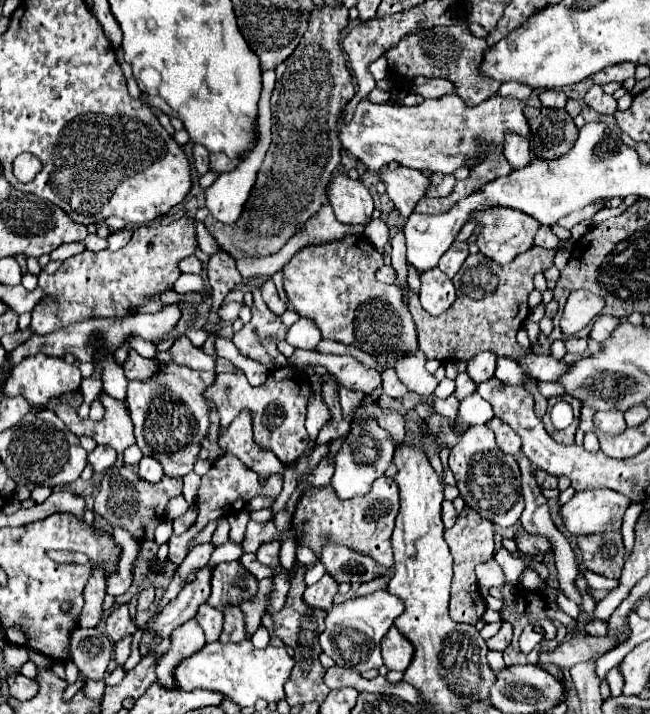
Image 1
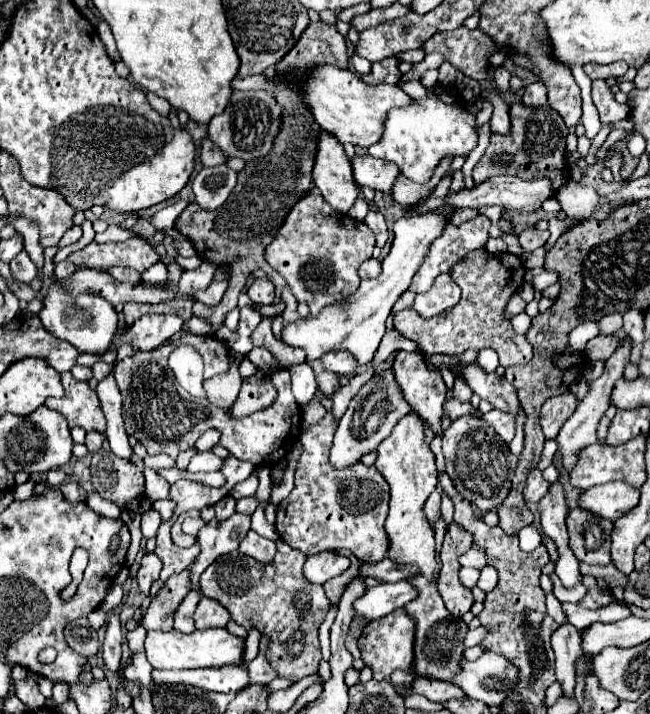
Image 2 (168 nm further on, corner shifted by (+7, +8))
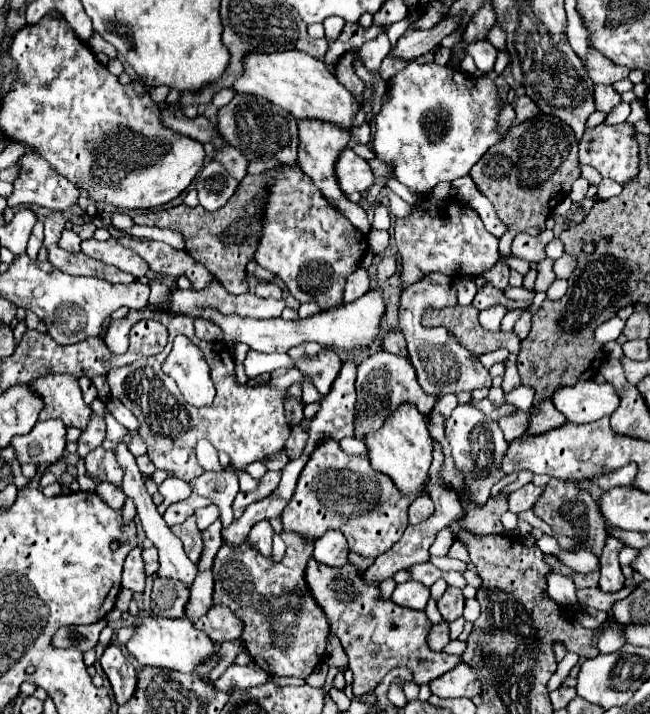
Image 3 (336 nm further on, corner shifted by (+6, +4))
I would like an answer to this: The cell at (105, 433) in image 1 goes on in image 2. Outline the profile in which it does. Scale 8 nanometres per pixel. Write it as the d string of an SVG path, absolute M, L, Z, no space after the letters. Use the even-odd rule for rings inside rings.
M71 372L61 374L61 384L65 388L63 398L49 398L45 402L47 408L61 412L69 426L81 426L87 432L105 432L105 416L101 414L99 398L97 394L89 388L87 382L79 382L73 378Z

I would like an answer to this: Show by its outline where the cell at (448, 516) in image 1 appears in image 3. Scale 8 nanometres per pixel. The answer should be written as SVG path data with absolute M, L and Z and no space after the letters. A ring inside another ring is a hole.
M422 494L422 496L418 496L410 504L410 508L408 508L408 520L410 520L410 524L418 524L418 522L430 518L432 512L434 512L434 504L432 504L430 494Z

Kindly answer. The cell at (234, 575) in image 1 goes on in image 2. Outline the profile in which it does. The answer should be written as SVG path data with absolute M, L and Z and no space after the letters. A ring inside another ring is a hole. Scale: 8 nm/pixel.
M278 540L276 547L273 562L269 564L261 564L239 550L223 554L201 574L201 590L207 598L221 602L245 630L257 628L265 634L269 638L265 658L273 670L283 678L299 680L319 670L321 650L317 632L329 612L329 600L323 586L311 584L303 576L307 556L283 540Z

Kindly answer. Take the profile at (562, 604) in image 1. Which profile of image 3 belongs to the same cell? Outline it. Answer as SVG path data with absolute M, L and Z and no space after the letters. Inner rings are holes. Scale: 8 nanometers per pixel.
M634 582L632 584L628 584L628 586L624 586L622 590L618 590L618 592L614 592L614 594L606 594L606 592L602 592L602 590L598 590L598 586L594 586L594 588L580 588L578 590L578 604L582 604L582 606L592 606L592 608L596 608L596 610L604 610L604 612L608 612L610 608L612 608L612 604L616 602L616 600L622 600L622 598L626 598L632 590L634 590Z

